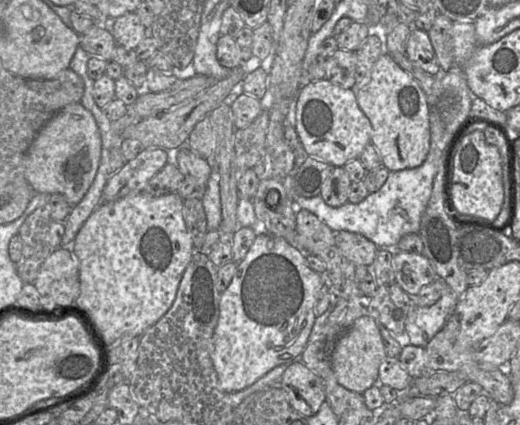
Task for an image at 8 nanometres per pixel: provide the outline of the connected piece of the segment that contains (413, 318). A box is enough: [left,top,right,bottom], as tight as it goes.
[405,285,457,348]

